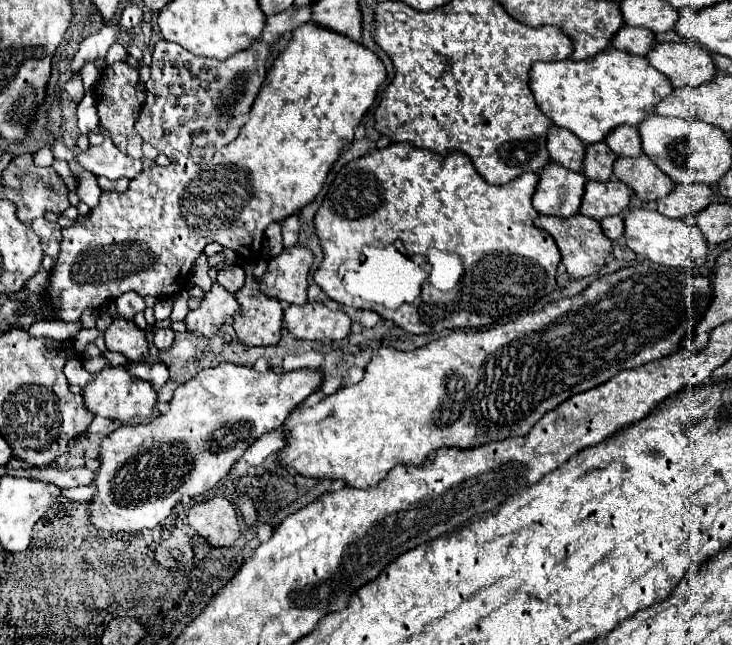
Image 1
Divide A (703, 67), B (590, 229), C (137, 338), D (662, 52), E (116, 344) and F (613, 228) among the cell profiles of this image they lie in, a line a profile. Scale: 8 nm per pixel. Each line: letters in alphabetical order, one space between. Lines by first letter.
A D
B
C E
F

